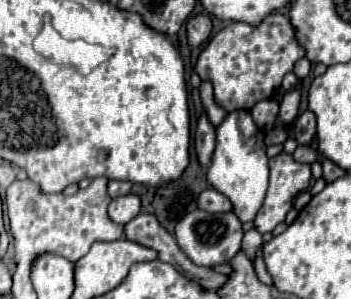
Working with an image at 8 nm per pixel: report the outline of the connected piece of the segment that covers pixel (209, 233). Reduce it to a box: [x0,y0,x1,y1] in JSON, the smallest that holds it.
[175,209,243,267]

